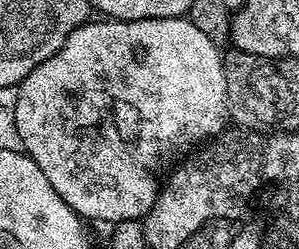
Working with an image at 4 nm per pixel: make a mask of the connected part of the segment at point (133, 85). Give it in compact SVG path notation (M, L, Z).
M186 16L132 22L95 21L88 20L78 26L56 54L49 56L49 60L45 60L39 66L35 66L33 72L29 72L29 76L25 76L19 83L16 96L16 128L23 150L34 160L37 168L45 172L45 180L53 184L53 192L57 192L57 196L61 196L61 200L65 200L65 204L69 204L69 208L73 208L80 218L84 220L92 218L95 222L108 222L108 224L133 222L146 218L147 213L153 208L155 197L161 189L161 179L172 169L176 161L175 154L182 155L184 153L182 150L186 146L194 147L196 144L206 143L224 133L229 122L229 111L223 54L216 42L209 40L209 36L205 36L205 32L201 32L201 28L197 28L197 24L190 22Z

